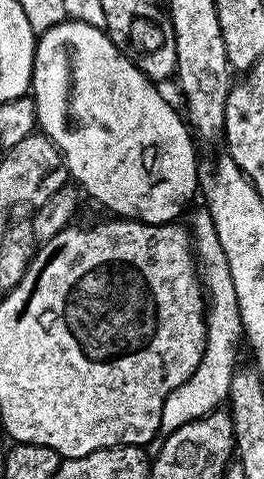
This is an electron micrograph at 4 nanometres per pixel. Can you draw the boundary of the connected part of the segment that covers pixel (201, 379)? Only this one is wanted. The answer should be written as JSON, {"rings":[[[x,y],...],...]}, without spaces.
{"rings":[[[209,210],[194,211],[190,215],[188,231],[192,236],[192,250],[200,268],[200,279],[208,292],[206,312],[206,348],[200,357],[200,365],[196,365],[196,373],[184,381],[164,401],[164,409],[160,417],[160,432],[145,447],[149,458],[159,455],[166,436],[180,429],[193,419],[204,417],[210,411],[221,408],[227,402],[230,393],[230,382],[236,370],[234,346],[243,342],[240,309],[236,305],[236,285],[232,285],[232,273],[228,269],[228,257],[224,257],[224,245],[220,245],[220,237],[216,233],[216,225],[212,221]]]}

